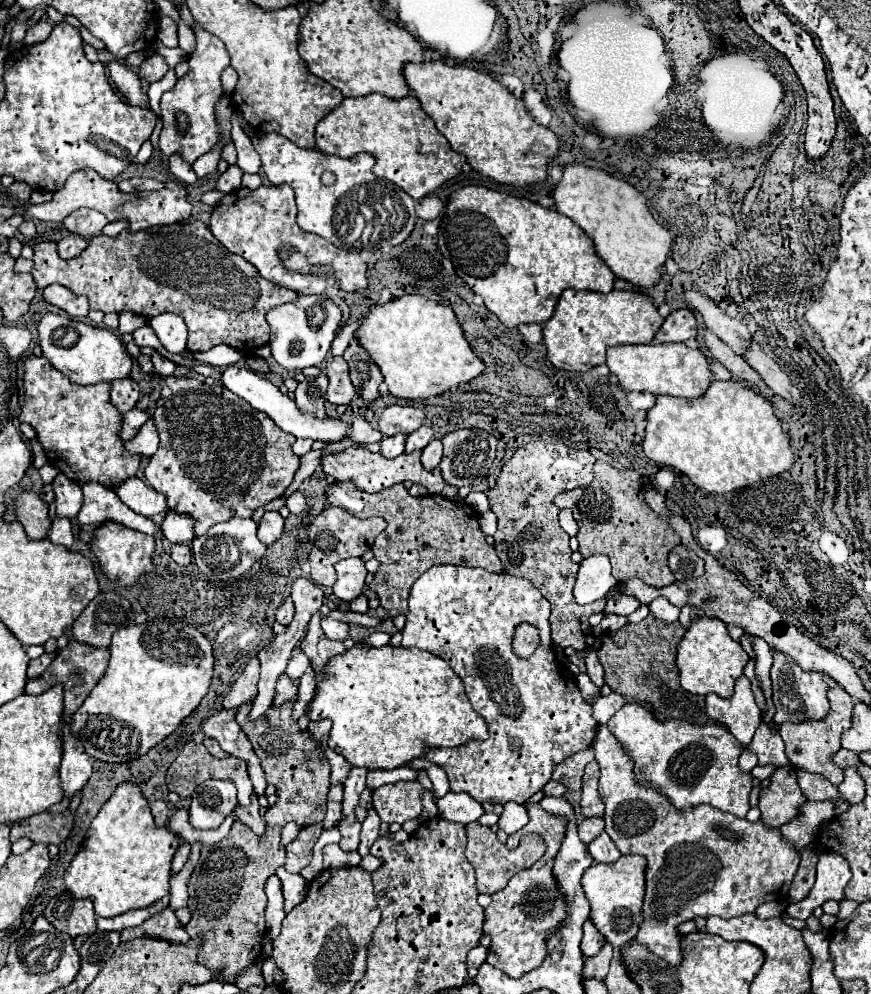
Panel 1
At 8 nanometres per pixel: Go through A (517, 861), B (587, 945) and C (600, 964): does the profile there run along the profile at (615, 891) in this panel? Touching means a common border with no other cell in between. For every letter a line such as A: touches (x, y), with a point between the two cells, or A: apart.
A: apart
B: touches (597, 929)
C: touches (612, 945)

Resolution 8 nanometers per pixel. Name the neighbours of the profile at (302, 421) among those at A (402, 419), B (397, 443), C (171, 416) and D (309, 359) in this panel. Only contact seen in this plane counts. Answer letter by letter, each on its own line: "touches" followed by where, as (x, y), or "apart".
A: apart
B: apart
C: touches (257, 410)
D: apart

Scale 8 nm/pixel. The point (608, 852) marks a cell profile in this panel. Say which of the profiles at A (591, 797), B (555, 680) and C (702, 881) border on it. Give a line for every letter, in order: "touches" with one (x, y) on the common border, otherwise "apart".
A: apart
B: apart
C: touches (613, 842)

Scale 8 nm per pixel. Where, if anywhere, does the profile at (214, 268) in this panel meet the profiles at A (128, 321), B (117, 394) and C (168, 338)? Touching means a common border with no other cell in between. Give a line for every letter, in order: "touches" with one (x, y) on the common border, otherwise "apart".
A: touches (133, 312)
B: apart
C: touches (181, 318)

